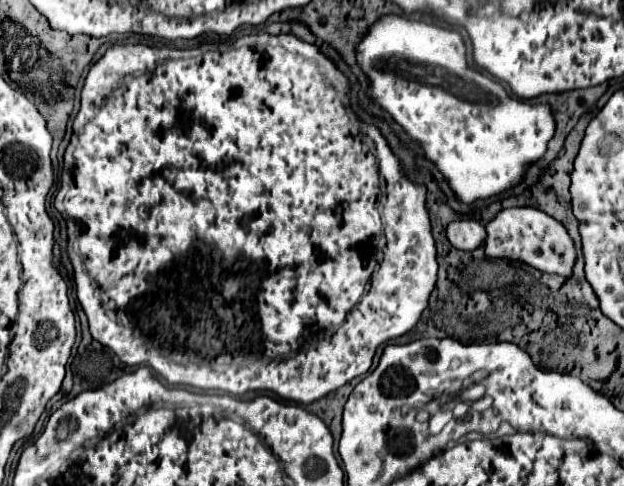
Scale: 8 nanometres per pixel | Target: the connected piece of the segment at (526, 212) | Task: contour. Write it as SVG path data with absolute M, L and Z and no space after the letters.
M519 206L519 208L507 208L501 210L489 224L487 224L487 238L485 238L485 254L491 258L507 258L517 260L523 264L529 264L541 272L553 272L569 276L573 274L573 266L577 260L575 242L569 236L567 228L551 218L549 214Z

